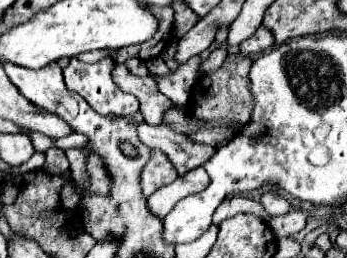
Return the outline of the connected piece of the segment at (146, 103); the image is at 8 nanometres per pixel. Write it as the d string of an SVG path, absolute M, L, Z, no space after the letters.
M121 63L113 65L111 71L113 81L119 85L121 91L131 93L139 99L141 103L141 113L145 117L145 121L149 125L159 125L161 123L161 115L165 109L169 109L173 103L157 89L157 81L153 75L145 75L145 77L135 77L131 75Z

